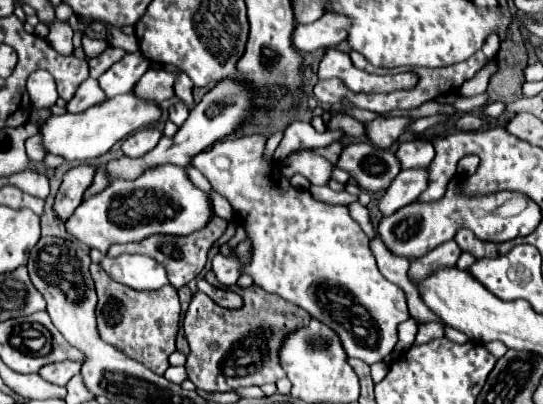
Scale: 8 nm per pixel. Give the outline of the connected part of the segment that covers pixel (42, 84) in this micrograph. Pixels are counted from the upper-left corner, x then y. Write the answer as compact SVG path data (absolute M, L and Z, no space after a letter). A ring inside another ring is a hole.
M43 71L31 73L31 77L27 79L27 91L35 109L49 108L57 101L55 81L49 73L43 73Z

